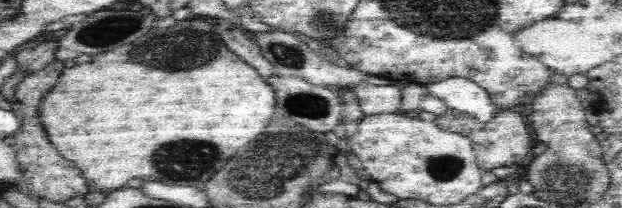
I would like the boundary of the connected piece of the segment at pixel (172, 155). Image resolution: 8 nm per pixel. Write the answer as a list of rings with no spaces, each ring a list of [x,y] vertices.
[[[191,17],[176,23],[173,27],[152,30],[147,33],[144,46],[136,46],[130,56],[136,60],[134,64],[116,64],[116,62],[102,62],[100,58],[94,58],[92,62],[76,64],[71,68],[65,68],[57,83],[45,94],[39,106],[39,121],[44,126],[48,140],[52,146],[70,162],[78,166],[82,172],[82,178],[86,181],[87,192],[104,192],[104,190],[114,190],[124,186],[132,178],[144,178],[148,182],[162,182],[170,186],[192,186],[198,190],[205,190],[206,180],[212,178],[242,146],[250,144],[256,140],[258,134],[270,124],[271,118],[276,116],[276,96],[274,89],[265,81],[255,67],[244,62],[241,57],[235,55],[215,32],[214,25],[208,19]]]

